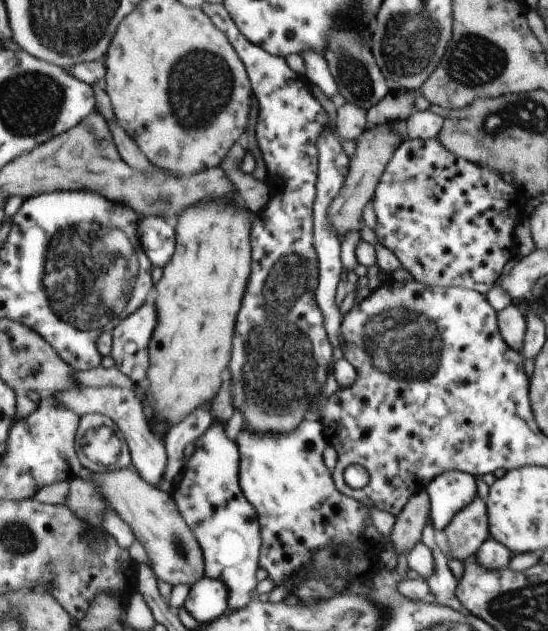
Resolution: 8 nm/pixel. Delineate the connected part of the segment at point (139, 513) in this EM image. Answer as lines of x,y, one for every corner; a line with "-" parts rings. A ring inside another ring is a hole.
133,466
103,473
82,470
80,476
92,482
111,508
130,526
134,536
143,544
157,580
171,585
194,585
206,576
203,549
171,494
152,486

